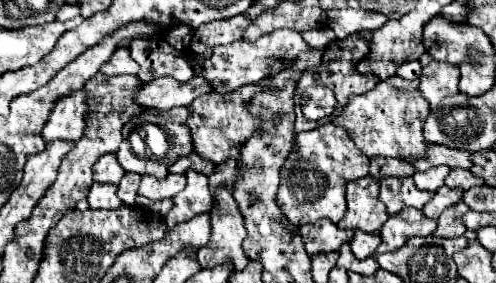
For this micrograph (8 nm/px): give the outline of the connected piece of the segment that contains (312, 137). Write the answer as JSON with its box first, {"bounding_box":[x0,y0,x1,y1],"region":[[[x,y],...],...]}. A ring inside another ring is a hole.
{"bounding_box":[276,122,368,226],"region":[[[328,122],[316,130],[298,134],[296,148],[288,154],[284,166],[280,168],[280,188],[276,202],[294,226],[316,222],[320,218],[330,218],[336,224],[346,212],[346,184],[364,178],[366,174],[368,158],[364,152],[352,144],[352,138],[344,132],[344,128]]]}

